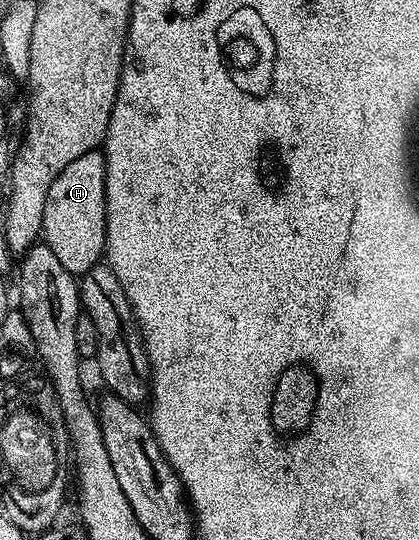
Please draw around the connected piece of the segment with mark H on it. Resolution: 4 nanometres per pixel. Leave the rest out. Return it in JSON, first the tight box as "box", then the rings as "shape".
{"box":[41,151,106,278],"shape":[[[101,151],[80,154],[76,162],[64,166],[52,182],[52,190],[48,190],[48,198],[44,202],[44,222],[41,239],[60,258],[60,266],[80,278],[90,268],[95,268],[103,259],[106,251],[106,158]]]}

